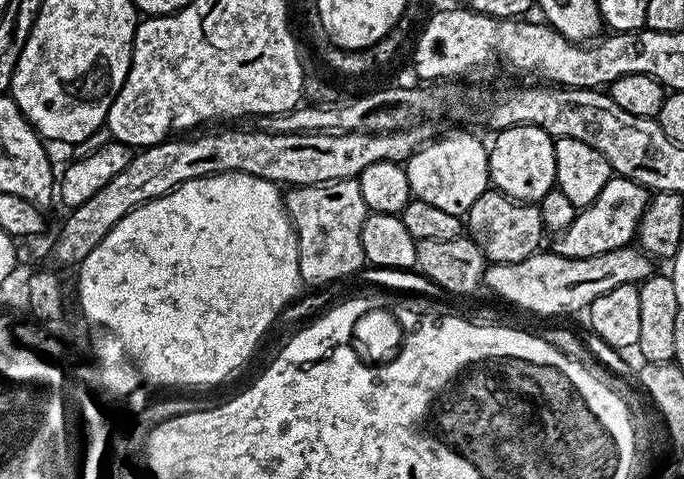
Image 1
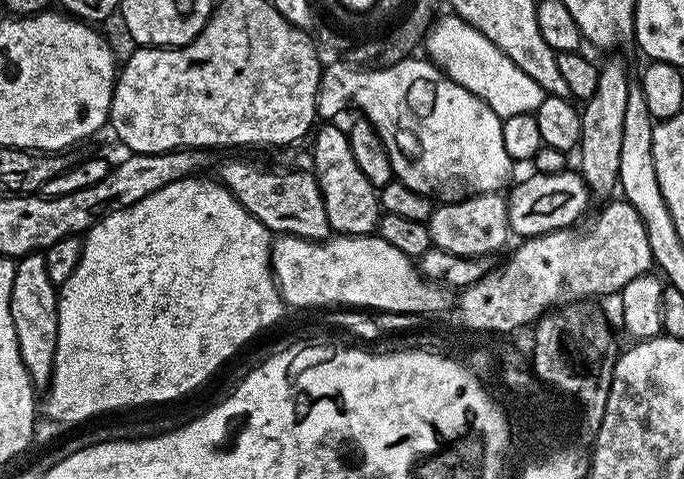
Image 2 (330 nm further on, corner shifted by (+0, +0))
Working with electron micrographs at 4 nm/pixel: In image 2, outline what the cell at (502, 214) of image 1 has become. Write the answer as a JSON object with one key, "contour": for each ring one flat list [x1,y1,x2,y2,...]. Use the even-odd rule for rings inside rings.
{"contour":[[565,170,558,174,542,176,531,174,521,184,511,185,512,193,507,193,508,227,516,238,541,236,547,232,557,232,559,228,571,228,576,219,588,208,590,193,579,171]]}

